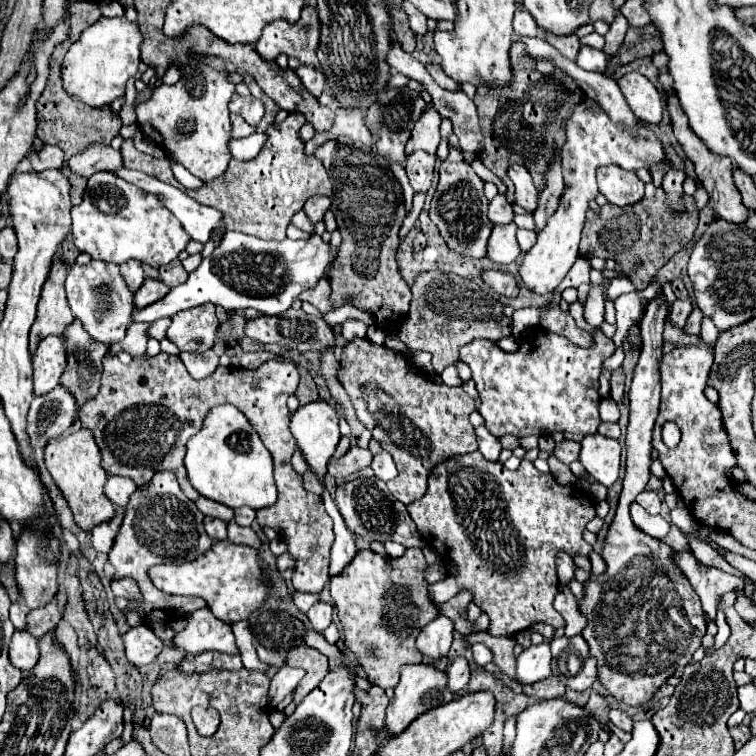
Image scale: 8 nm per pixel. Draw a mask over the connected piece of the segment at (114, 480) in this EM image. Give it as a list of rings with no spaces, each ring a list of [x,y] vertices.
[[[110,476],[104,484],[104,492],[110,498],[112,504],[116,506],[126,506],[130,494],[136,490],[138,486],[134,484],[134,480],[124,478],[124,476]]]

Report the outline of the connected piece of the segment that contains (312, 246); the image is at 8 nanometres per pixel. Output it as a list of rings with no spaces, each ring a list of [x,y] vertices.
[[[228,230],[224,236],[222,236],[222,242],[218,248],[214,248],[214,252],[202,260],[200,268],[190,272],[190,278],[172,288],[162,300],[142,308],[142,310],[134,310],[132,312],[132,322],[154,322],[158,318],[164,318],[164,316],[174,316],[174,312],[180,312],[182,308],[194,308],[198,304],[214,304],[214,306],[220,306],[224,310],[238,310],[238,308],[254,308],[254,310],[260,310],[262,314],[268,314],[268,316],[274,316],[274,314],[282,314],[286,312],[292,302],[304,292],[304,290],[310,290],[318,284],[318,280],[324,276],[326,268],[336,260],[338,256],[338,248],[332,248],[328,242],[324,242],[318,234],[310,234],[310,238],[306,240],[262,240],[262,238],[256,238],[256,236],[248,236],[248,234],[242,234],[242,232],[232,232]]]

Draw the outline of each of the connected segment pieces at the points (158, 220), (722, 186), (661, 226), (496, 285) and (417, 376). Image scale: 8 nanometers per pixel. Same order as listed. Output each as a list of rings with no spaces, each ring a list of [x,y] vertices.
[[[96,172],[88,178],[82,204],[72,208],[72,234],[74,246],[94,260],[118,266],[128,260],[138,260],[154,268],[178,258],[192,240],[180,220],[162,204],[162,200],[158,200],[158,196],[140,190],[112,172]]]
[[[662,74],[660,82],[666,86],[668,90],[668,110],[670,110],[670,116],[672,116],[672,128],[674,128],[674,136],[678,138],[678,142],[682,144],[686,156],[694,162],[696,166],[696,176],[698,180],[702,182],[702,186],[708,190],[710,194],[710,202],[708,206],[724,220],[728,222],[736,222],[736,224],[742,224],[744,220],[748,220],[748,208],[742,204],[742,198],[740,198],[740,192],[738,188],[734,186],[734,178],[732,178],[732,170],[734,170],[734,164],[732,160],[726,160],[726,158],[720,158],[720,156],[714,156],[712,152],[706,152],[706,146],[702,144],[702,140],[698,140],[694,136],[694,132],[690,132],[690,128],[686,128],[686,118],[682,116],[682,108],[678,108],[678,98],[674,96],[674,90],[670,90],[670,74]]]
[[[658,188],[654,198],[642,198],[636,206],[618,208],[612,204],[604,204],[600,206],[600,212],[588,210],[580,242],[582,256],[586,258],[598,256],[604,260],[612,258],[624,270],[632,270],[634,264],[642,260],[642,266],[632,274],[632,282],[636,290],[646,290],[646,286],[658,274],[658,270],[694,238],[694,230],[698,226],[698,208],[692,198],[688,196],[684,198],[686,198],[686,212],[680,218],[678,216],[672,218],[670,212],[666,212],[664,204],[666,196],[662,188]]]
[[[488,270],[488,272],[482,274],[482,278],[498,294],[504,294],[504,296],[510,296],[510,298],[514,298],[518,294],[518,286],[516,286],[516,280],[512,278],[512,274]]]
[[[354,338],[344,348],[338,378],[344,384],[346,392],[350,394],[360,422],[372,432],[380,446],[392,454],[398,466],[398,476],[388,482],[388,488],[392,496],[398,498],[400,502],[410,504],[412,500],[422,498],[426,492],[426,480],[438,464],[442,464],[448,458],[474,452],[478,448],[474,426],[468,420],[470,412],[474,412],[474,400],[462,388],[436,384],[430,380],[430,376],[422,372],[408,372],[406,358],[400,352],[394,352],[390,348],[376,348],[360,338]]]

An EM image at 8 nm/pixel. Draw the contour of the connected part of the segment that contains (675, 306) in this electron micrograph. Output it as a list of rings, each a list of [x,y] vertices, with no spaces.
[[[676,300],[676,302],[672,302],[670,320],[674,320],[674,324],[684,328],[690,312],[692,312],[692,300]]]

